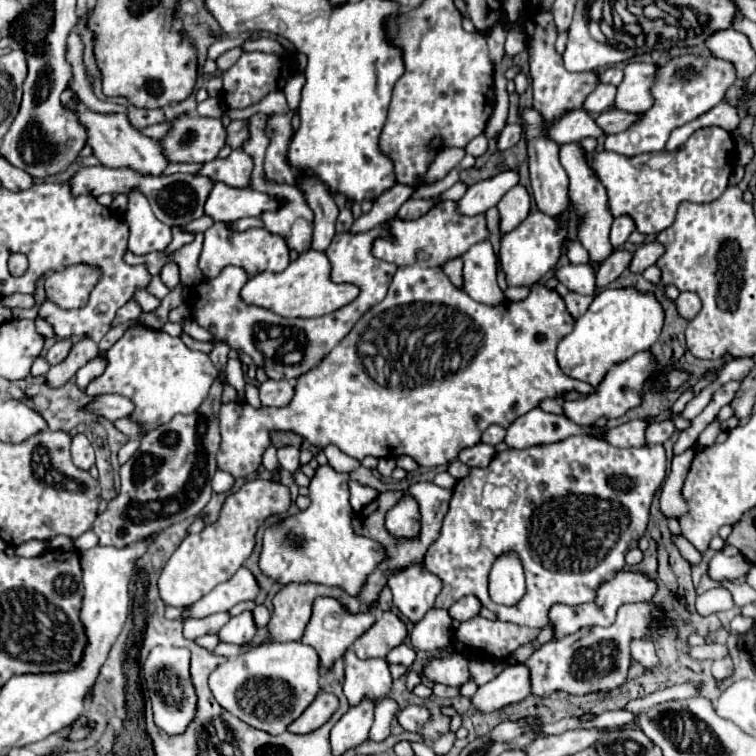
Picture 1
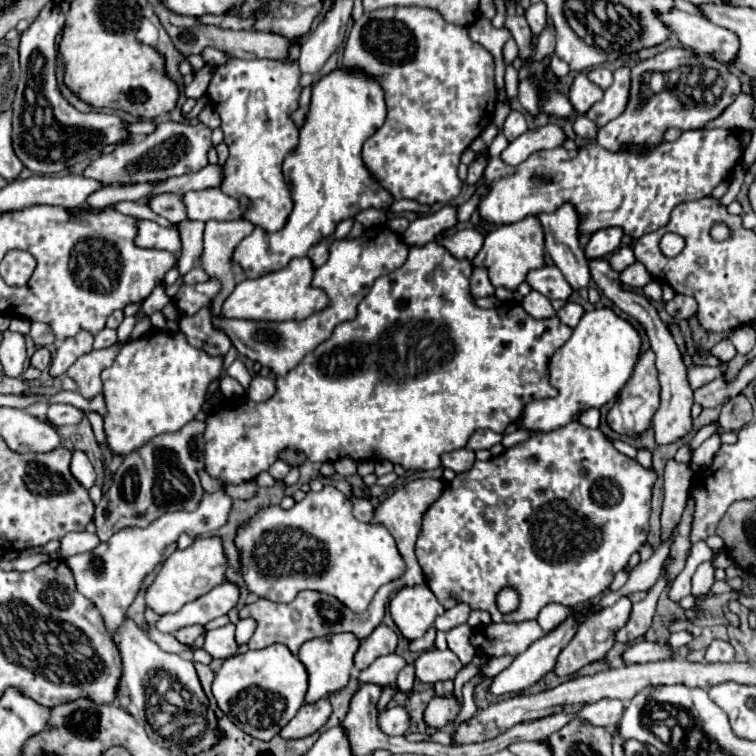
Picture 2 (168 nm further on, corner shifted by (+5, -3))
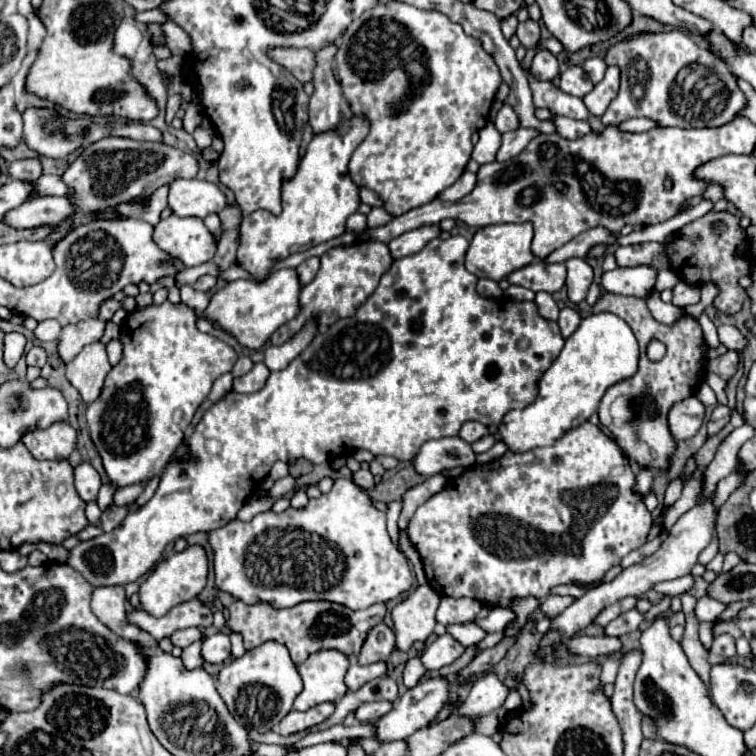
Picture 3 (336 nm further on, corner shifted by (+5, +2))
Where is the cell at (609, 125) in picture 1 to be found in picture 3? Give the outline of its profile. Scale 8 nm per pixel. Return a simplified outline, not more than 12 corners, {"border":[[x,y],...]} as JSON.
{"border":[[554,117],[564,139],[578,139],[592,129],[588,121]]}

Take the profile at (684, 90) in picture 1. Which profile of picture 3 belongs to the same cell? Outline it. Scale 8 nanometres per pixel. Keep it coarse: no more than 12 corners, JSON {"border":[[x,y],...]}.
{"border":[[684,31],[604,57],[622,85],[604,125],[720,127],[746,105],[736,77]]}

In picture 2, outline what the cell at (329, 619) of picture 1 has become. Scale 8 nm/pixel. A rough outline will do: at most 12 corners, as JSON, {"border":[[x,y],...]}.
{"border":[[356,636],[302,644],[306,704],[348,686]]}

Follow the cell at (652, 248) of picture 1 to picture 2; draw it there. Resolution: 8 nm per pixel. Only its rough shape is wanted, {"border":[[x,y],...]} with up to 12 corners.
{"border":[[634,262],[620,272],[620,282],[642,290],[654,276],[644,264]]}

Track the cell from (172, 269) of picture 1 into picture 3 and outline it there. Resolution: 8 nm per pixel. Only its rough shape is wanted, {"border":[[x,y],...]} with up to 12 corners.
{"border":[[112,339],[106,345],[112,365],[122,357],[120,339]]}

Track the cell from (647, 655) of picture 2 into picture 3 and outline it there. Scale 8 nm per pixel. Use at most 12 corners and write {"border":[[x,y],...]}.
{"border":[[572,637],[564,643],[584,657],[620,651],[618,637]]}

